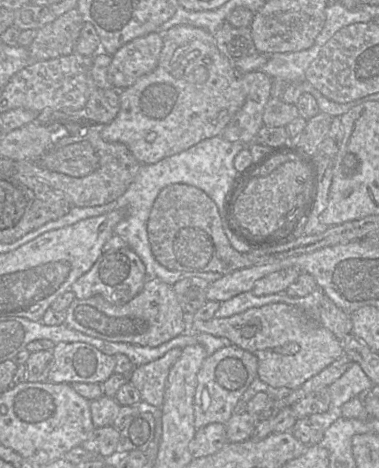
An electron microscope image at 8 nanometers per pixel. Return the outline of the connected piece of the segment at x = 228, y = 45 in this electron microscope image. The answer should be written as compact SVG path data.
M226 20L213 37L218 50L228 59L239 59L257 52L250 27L234 27Z

